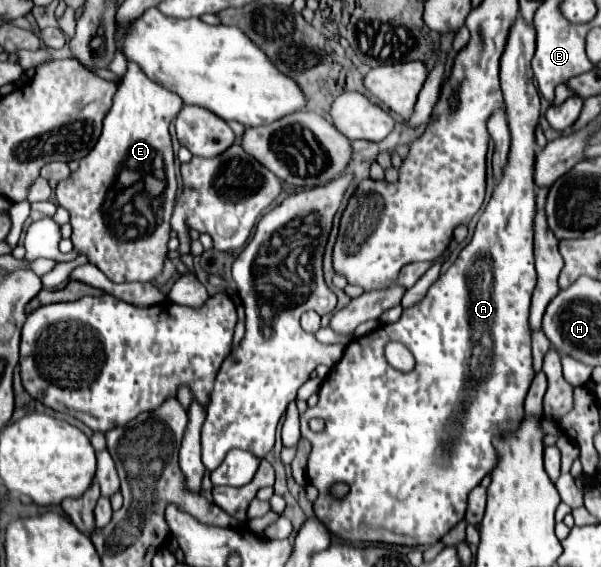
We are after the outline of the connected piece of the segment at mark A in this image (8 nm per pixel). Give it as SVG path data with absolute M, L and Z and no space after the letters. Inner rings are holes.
M518 18L510 30L508 42L506 42L506 50L500 58L500 88L504 94L504 104L506 104L506 116L508 116L508 126L510 126L510 152L508 152L508 162L502 168L502 178L498 180L494 194L484 210L484 214L480 216L476 230L470 238L470 242L464 246L464 250L458 254L456 262L444 272L440 274L440 278L430 286L428 294L424 296L424 300L408 310L402 312L400 320L394 324L382 324L378 326L372 334L364 336L364 338L354 338L346 350L342 360L330 370L330 374L324 378L322 386L320 386L320 400L314 408L308 408L304 414L300 414L300 432L304 438L308 438L312 442L312 452L308 458L308 482L314 484L318 488L318 498L314 502L314 514L326 524L326 528L338 536L340 540L348 540L348 542L384 542L384 544L400 544L400 546L432 546L434 542L438 542L448 530L452 530L466 512L466 498L470 494L472 488L476 488L480 484L480 480L492 472L494 464L496 464L496 450L492 446L492 438L500 436L508 430L514 430L522 416L524 416L524 398L526 392L532 384L534 378L534 366L532 366L532 352L530 352L530 298L532 298L532 290L536 286L536 270L534 270L534 256L532 256L532 238L534 238L534 230L532 230L532 222L534 222L534 158L536 158L536 126L538 126L538 116L540 116L540 94L534 86L532 80L532 68L530 68L530 60L534 56L534 46L536 46L536 30L534 26L528 26L522 18ZM388 342L402 342L416 358L416 366L412 372L400 372L396 368L392 368L386 358L384 358L384 346ZM476 346L480 346L480 354L476 356L474 350ZM312 418L322 418L324 420L324 430L322 432L312 432L308 422ZM334 484L346 484L350 490L346 496L336 498L330 494Z

